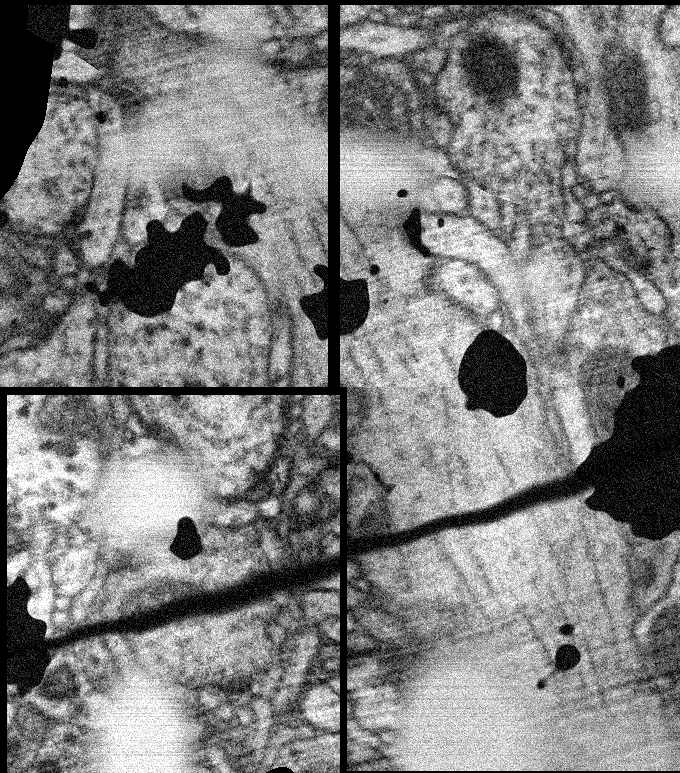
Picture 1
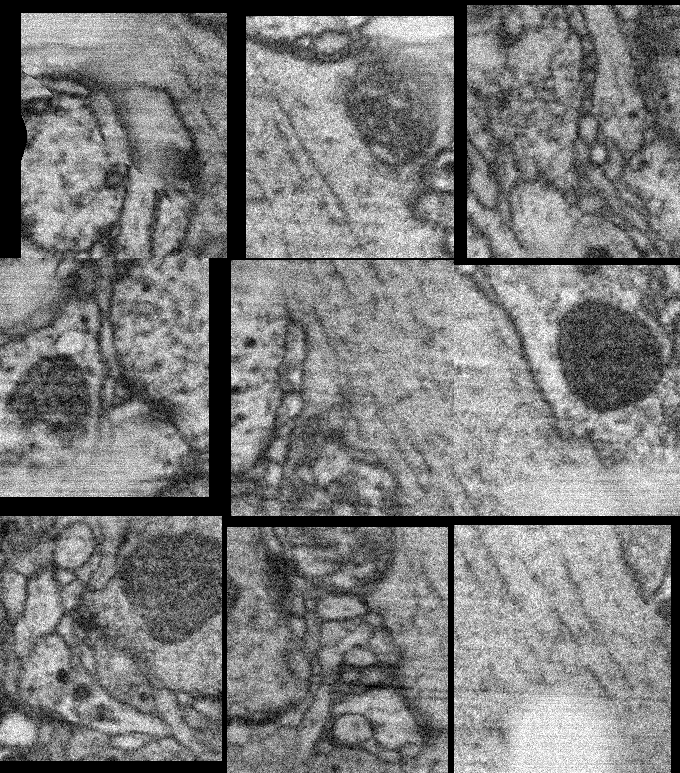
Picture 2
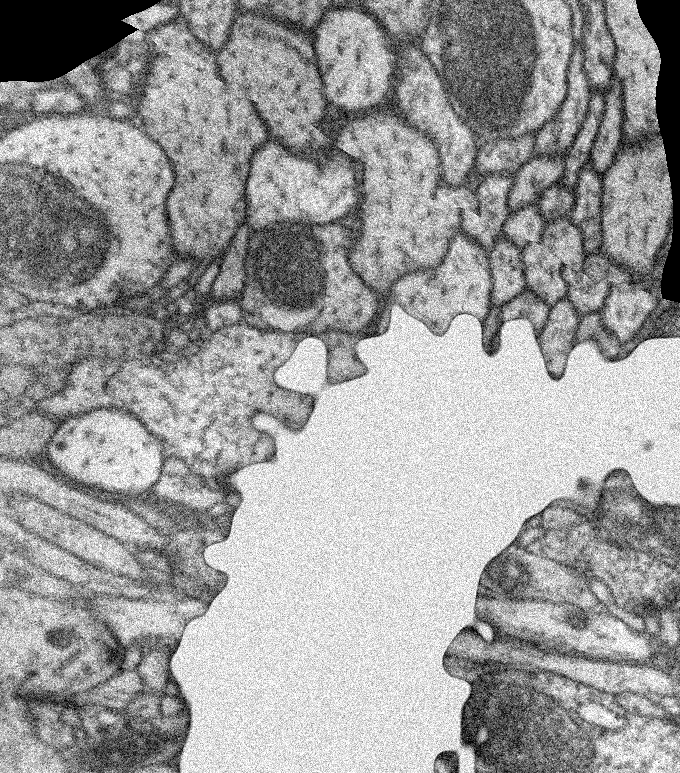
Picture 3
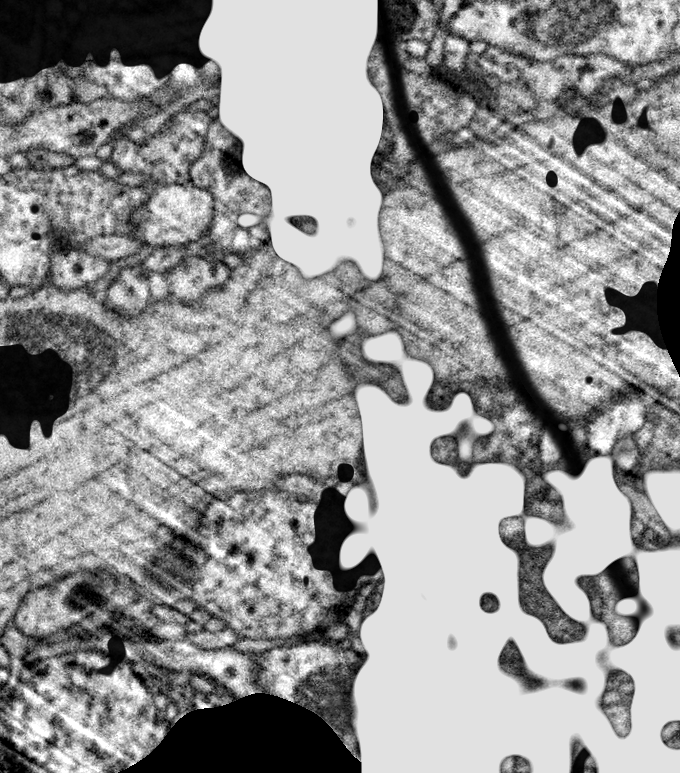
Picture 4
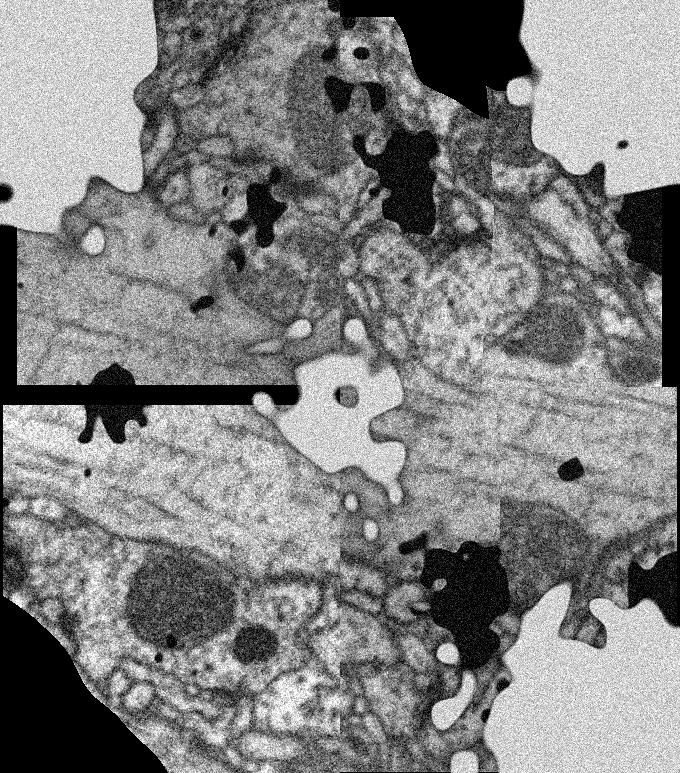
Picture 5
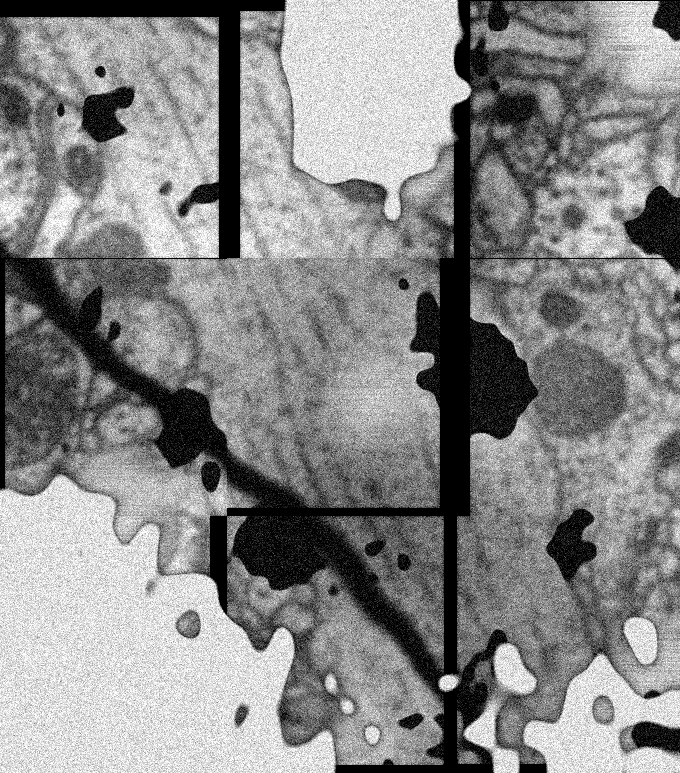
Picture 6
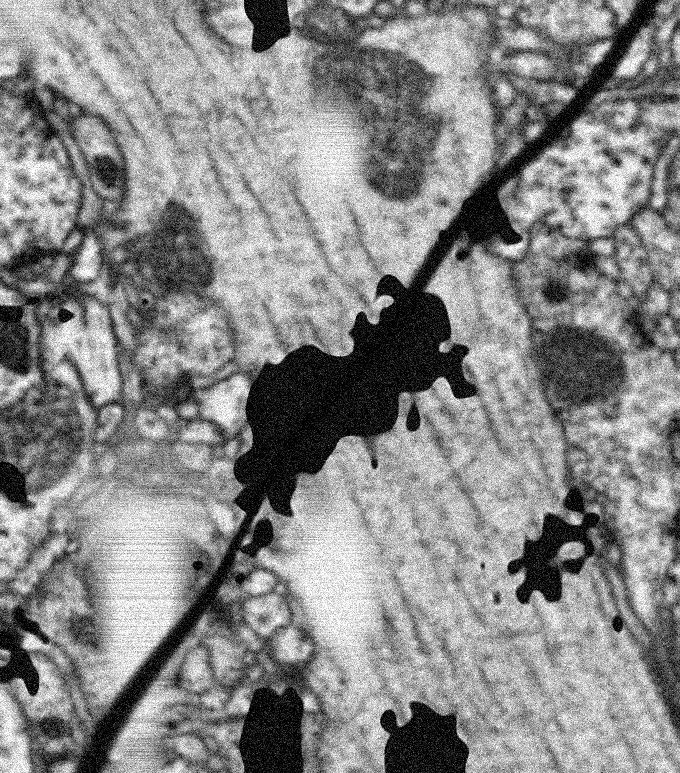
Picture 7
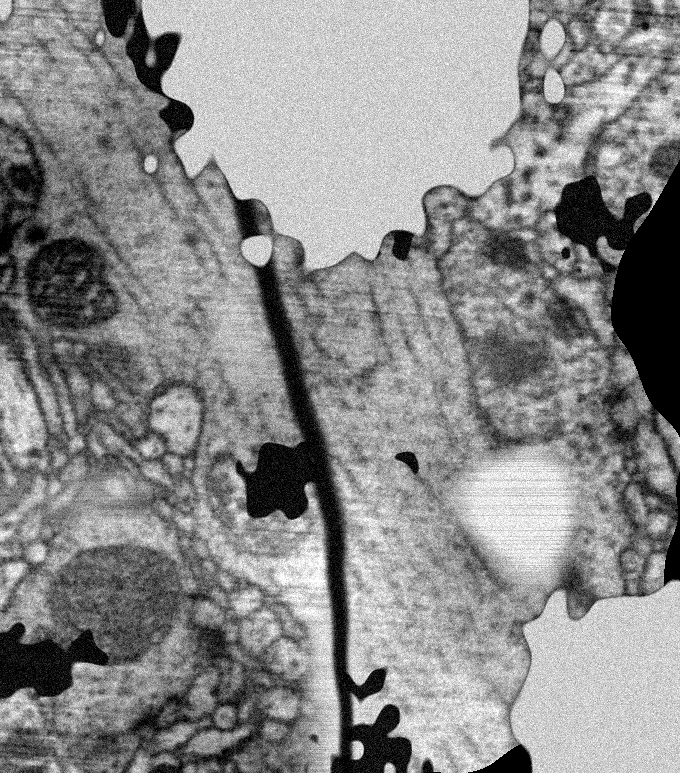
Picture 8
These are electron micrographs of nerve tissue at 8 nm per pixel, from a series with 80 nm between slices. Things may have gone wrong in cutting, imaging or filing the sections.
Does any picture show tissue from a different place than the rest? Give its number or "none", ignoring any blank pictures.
3

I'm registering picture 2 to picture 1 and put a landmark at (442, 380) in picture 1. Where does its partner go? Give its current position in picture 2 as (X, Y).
(428, 340)

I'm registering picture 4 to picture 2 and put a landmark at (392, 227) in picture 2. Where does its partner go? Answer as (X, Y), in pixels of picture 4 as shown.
(172, 370)

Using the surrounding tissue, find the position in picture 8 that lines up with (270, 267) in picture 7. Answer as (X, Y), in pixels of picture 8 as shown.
(178, 292)

